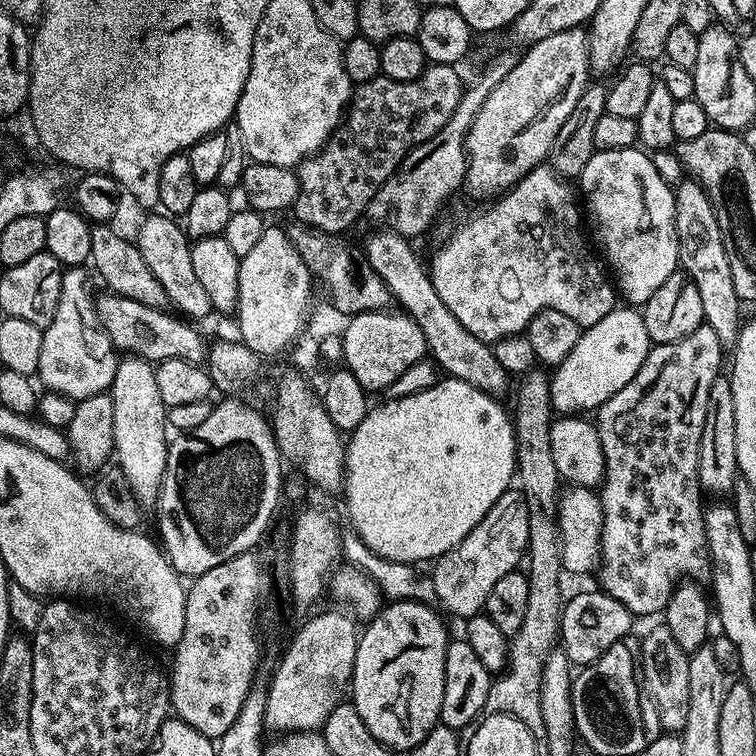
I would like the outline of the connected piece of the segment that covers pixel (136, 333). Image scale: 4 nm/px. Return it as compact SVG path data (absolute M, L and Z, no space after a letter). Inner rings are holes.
M105 295L99 297L96 309L100 314L100 323L110 334L112 345L121 353L139 354L153 362L181 356L183 360L200 364L205 359L206 343L204 344L203 338L188 325L191 323L187 319L168 310L142 305L128 297Z

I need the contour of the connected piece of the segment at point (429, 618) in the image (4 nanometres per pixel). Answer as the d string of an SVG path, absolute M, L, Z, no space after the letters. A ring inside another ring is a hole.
M397 600L389 603L387 606L381 607L380 611L367 621L368 628L359 633L358 643L356 646L356 661L354 662L354 670L352 671L352 683L350 685L350 700L356 705L358 714L362 714L362 722L366 722L366 727L369 728L370 734L374 734L374 738L378 738L388 748L393 750L407 750L416 748L430 734L430 730L437 727L440 711L442 710L442 690L444 689L444 667L446 666L446 650L448 649L448 641L450 633L444 629L444 624L440 621L438 613L432 609L427 603L418 600Z

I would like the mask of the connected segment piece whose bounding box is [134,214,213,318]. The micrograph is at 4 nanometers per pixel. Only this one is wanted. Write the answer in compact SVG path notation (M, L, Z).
M148 214L146 216L134 241L140 248L146 266L150 268L153 276L161 283L162 290L168 296L171 307L177 313L188 318L204 316L207 312L211 313L213 307L210 298L206 294L206 290L202 288L202 282L198 282L198 277L194 274L194 265L190 262L192 246L185 229L177 221L176 225L174 221L170 220L172 218L169 215L156 215L160 214Z

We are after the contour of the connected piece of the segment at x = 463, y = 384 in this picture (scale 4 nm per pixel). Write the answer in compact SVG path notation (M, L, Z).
M444 378L440 383L422 390L418 394L410 394L397 400L388 398L385 399L385 404L380 404L377 408L376 405L369 407L366 418L362 418L362 422L352 431L346 444L346 475L342 496L348 499L348 516L352 519L349 520L351 527L356 529L361 540L376 555L390 559L394 563L410 565L415 565L416 560L435 561L454 546L458 546L458 542L462 542L462 538L466 538L466 534L470 534L470 530L474 530L474 526L478 526L478 522L482 522L482 518L490 510L490 506L494 506L494 502L498 502L498 498L502 498L502 494L508 491L517 475L516 446L518 441L514 420L509 409L507 412L495 398L496 396L491 391L475 388L464 380Z

